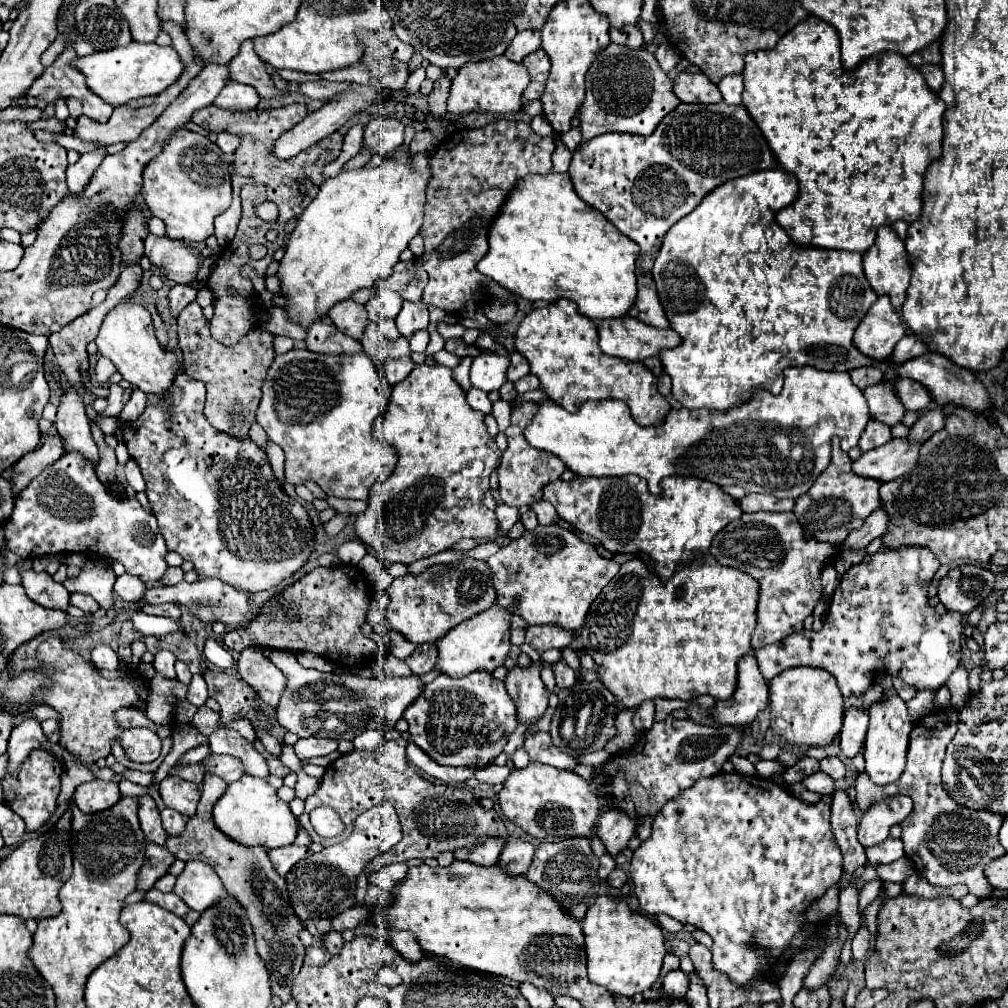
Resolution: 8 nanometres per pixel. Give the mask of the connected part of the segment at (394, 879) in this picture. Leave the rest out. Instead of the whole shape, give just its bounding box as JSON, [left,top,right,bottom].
[371,862,407,892]

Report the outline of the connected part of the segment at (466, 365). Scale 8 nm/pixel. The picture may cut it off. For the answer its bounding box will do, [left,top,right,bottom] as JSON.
[453,356,471,390]

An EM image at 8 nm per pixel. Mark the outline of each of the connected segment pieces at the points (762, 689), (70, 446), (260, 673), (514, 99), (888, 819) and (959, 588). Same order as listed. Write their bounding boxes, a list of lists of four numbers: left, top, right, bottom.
[[713,654,767,724],[55,386,99,464],[237,647,285,708],[447,56,529,114],[857,796,911,848],[937,564,995,616]]

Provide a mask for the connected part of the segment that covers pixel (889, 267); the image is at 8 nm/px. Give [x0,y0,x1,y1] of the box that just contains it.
[863,226,909,312]

